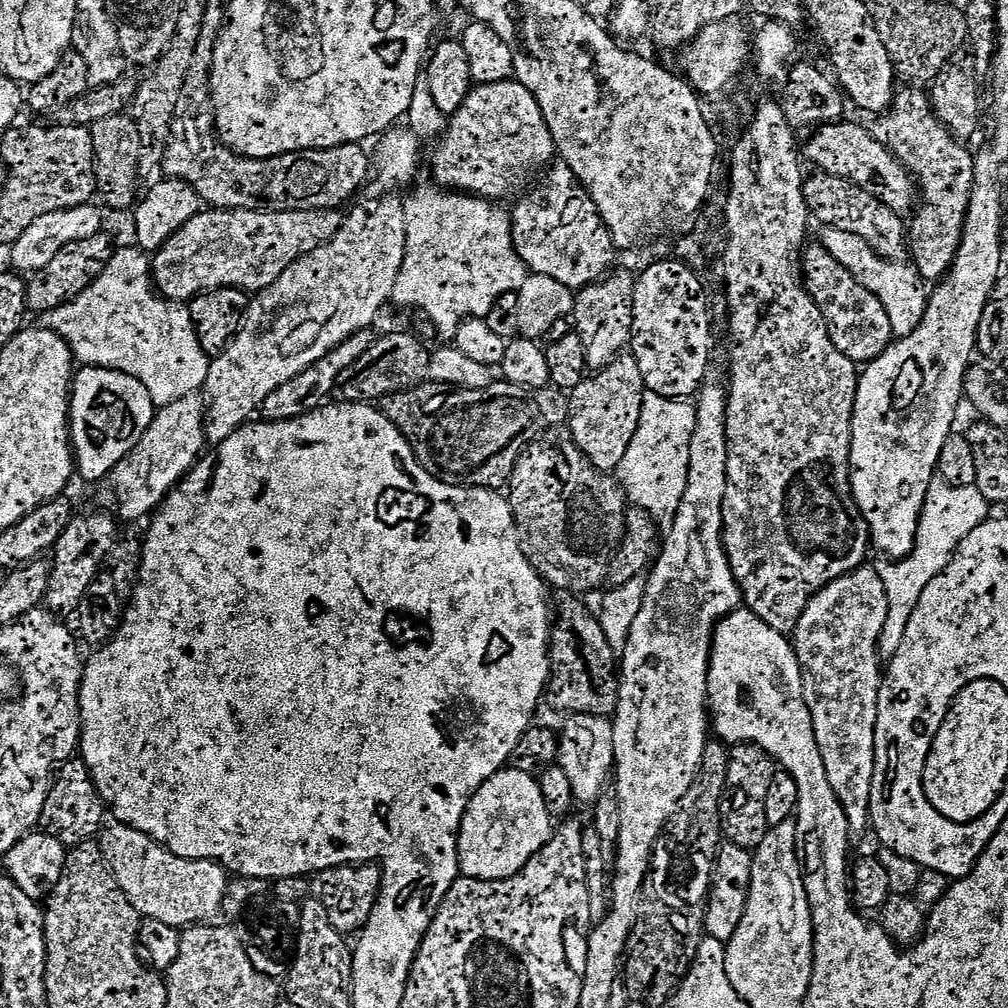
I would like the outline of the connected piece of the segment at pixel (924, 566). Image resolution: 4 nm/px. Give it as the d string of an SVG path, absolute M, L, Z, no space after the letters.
M939 476L933 477L931 486L928 488L928 501L939 502L940 489L944 490L944 530L930 530L930 538L934 540L919 540L915 538L915 548L904 560L887 561L885 565L879 567L880 578L886 590L889 606L904 604L904 612L912 615L914 607L918 604L918 599L922 596L922 591L944 571L944 568L952 560L953 553L961 541L969 536L970 531L976 529L990 516L990 505L988 500L983 498L981 491L976 486L966 488L952 488L946 484Z

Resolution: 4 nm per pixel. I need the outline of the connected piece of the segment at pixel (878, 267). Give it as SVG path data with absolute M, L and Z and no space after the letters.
M828 224L817 225L817 243L824 248L835 261L846 269L856 280L856 283L865 291L875 294L882 302L887 317L890 318L893 337L900 339L908 337L921 324L927 308L927 293L923 292L923 285L911 270L909 265L890 263L883 260L872 248L866 246L858 235L830 227Z

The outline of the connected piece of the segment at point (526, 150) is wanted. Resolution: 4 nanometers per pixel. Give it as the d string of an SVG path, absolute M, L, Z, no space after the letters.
M515 79L473 87L461 108L447 121L438 143L432 156L435 183L445 190L493 202L504 202L507 196L519 197L557 155L538 102Z

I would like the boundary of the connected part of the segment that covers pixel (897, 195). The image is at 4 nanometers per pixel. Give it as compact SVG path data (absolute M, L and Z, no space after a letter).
M848 123L821 124L809 135L812 137L809 138L808 145L805 148L803 145L803 159L807 163L809 160L813 169L848 180L854 186L866 190L866 194L878 198L878 202L890 206L890 210L901 214L911 213L918 196L911 172L894 153L876 140L867 127Z

